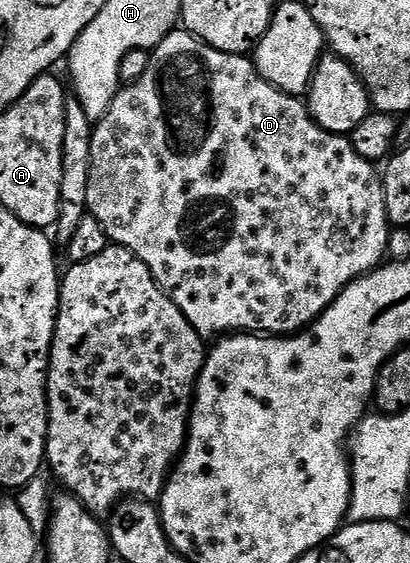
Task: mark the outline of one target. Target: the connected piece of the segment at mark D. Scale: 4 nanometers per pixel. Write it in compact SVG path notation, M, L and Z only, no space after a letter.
M182 28L175 29L154 49L144 74L135 82L123 85L106 115L94 123L89 167L85 205L89 217L100 220L113 245L123 246L142 261L164 296L180 308L203 340L214 340L231 332L261 332L266 336L299 333L338 299L345 286L383 265L390 249L392 227L384 208L379 167L364 160L352 148L349 137L321 130L312 120L305 101L277 90L264 80L247 55L220 52Z

